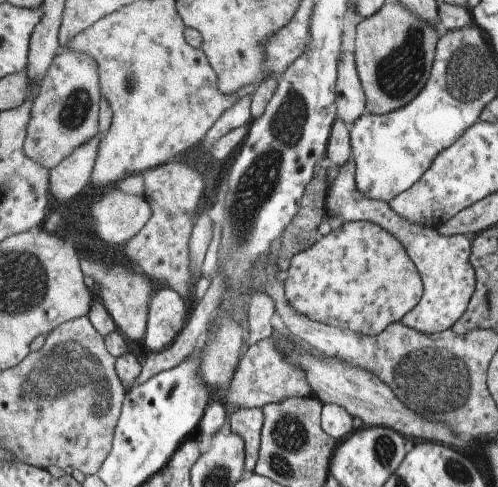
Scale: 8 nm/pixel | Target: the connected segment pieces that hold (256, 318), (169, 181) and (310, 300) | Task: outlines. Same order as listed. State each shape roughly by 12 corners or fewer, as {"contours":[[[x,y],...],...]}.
{"contours":[[[266,291],[248,300],[244,349],[272,336],[275,300]],[[173,160],[142,172],[152,216],[138,271],[193,307],[214,224],[204,180]],[[342,223],[291,258],[286,300],[369,337],[423,293],[403,242]]]}

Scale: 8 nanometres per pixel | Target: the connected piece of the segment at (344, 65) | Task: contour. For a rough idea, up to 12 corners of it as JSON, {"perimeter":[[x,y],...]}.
{"perimeter":[[354,54],[337,66],[337,118],[350,127],[366,114]]}

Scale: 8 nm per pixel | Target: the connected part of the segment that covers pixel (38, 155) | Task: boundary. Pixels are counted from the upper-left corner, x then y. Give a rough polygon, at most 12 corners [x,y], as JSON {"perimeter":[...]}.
{"perimeter":[[55,56],[24,154],[48,170],[100,135],[99,68]]}

